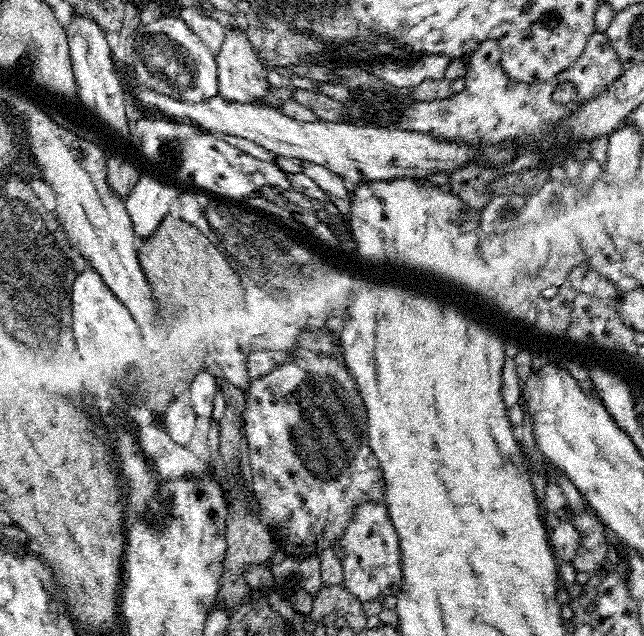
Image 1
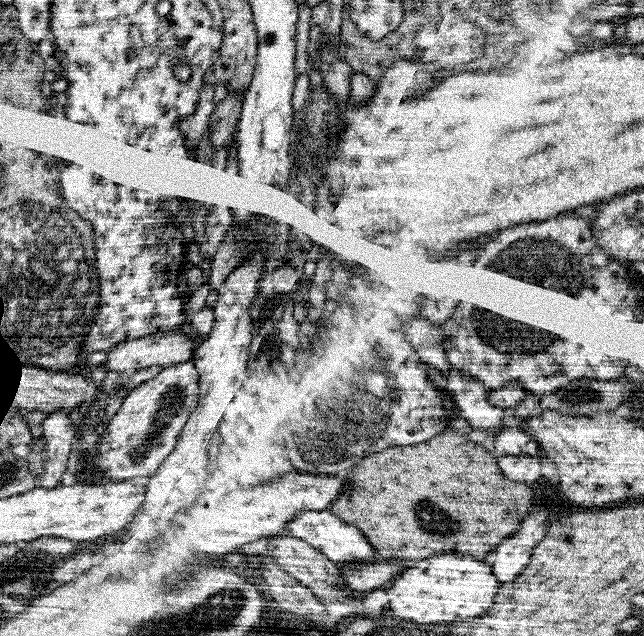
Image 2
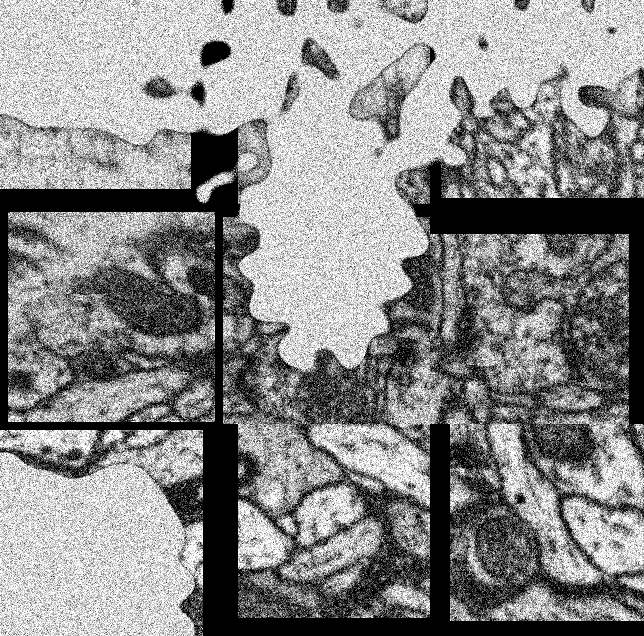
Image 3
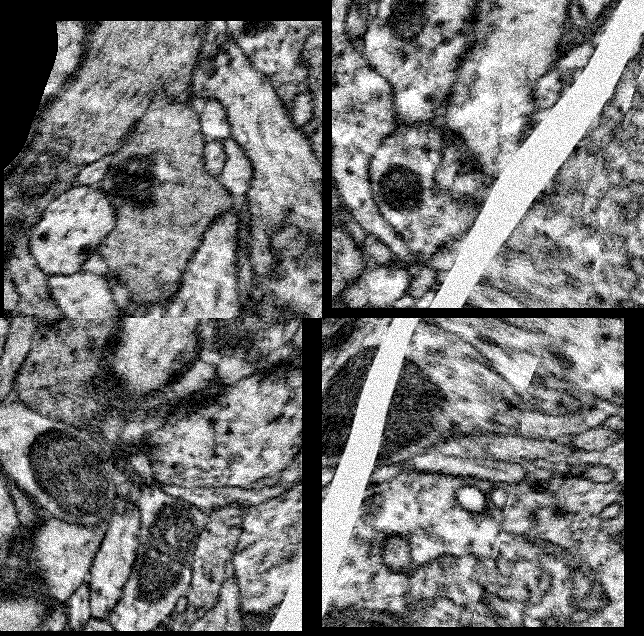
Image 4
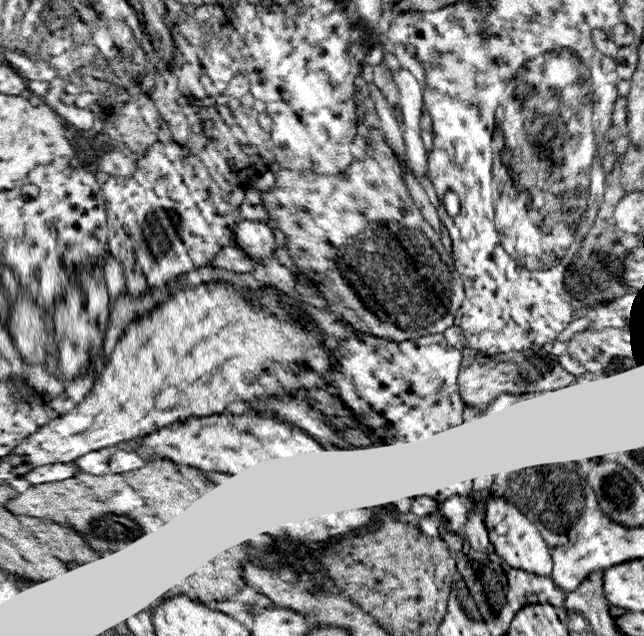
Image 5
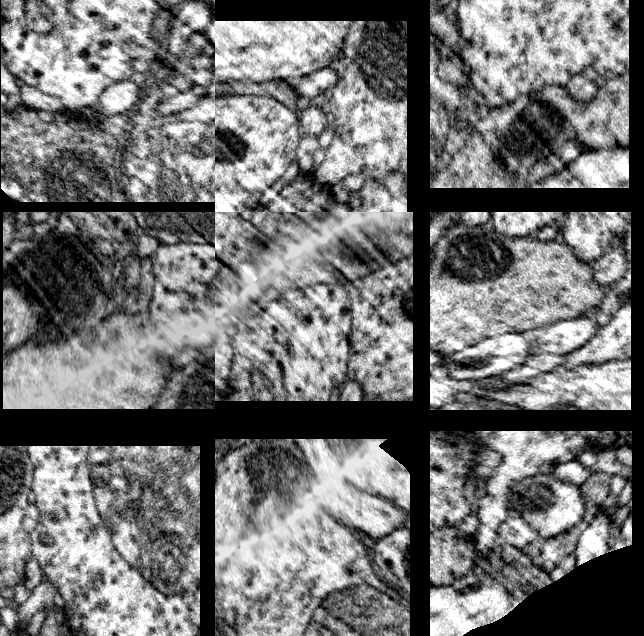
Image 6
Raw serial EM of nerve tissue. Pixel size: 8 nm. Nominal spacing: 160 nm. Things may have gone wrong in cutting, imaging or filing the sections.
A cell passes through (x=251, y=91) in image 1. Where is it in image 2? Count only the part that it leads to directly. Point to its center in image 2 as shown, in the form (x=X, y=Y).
(x=168, y=349)

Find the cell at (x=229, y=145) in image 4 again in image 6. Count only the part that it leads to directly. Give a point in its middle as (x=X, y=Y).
(x=484, y=359)

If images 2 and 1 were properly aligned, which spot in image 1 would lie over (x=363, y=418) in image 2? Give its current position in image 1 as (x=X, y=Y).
(x=267, y=263)

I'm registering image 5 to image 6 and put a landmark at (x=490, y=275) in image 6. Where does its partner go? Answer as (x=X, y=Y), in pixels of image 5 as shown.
(x=105, y=520)

